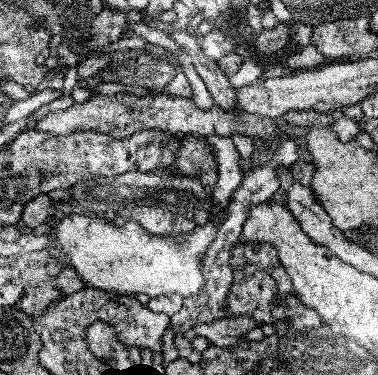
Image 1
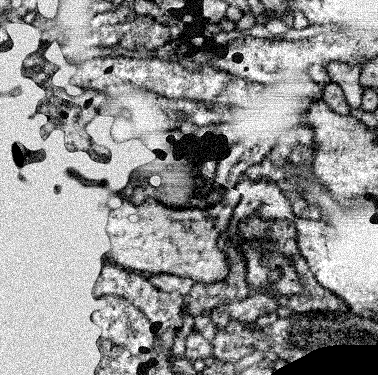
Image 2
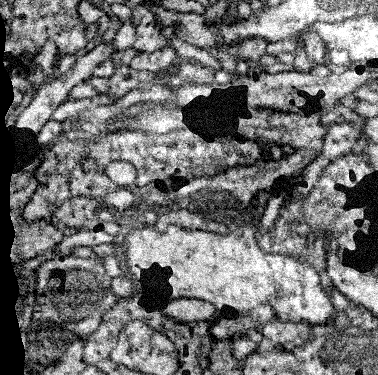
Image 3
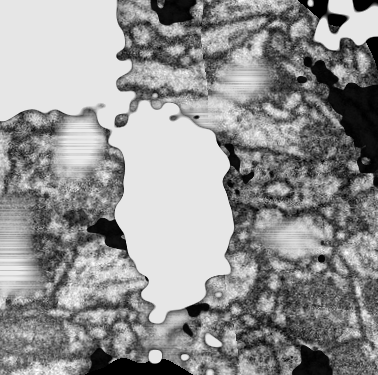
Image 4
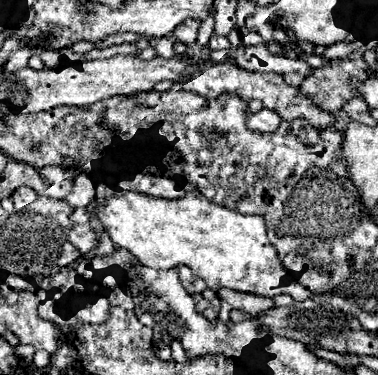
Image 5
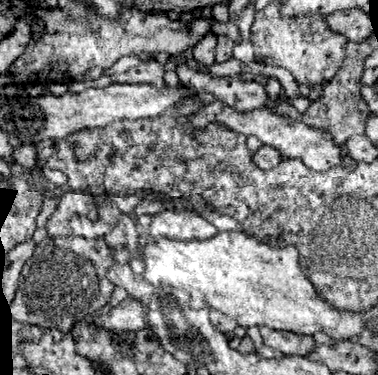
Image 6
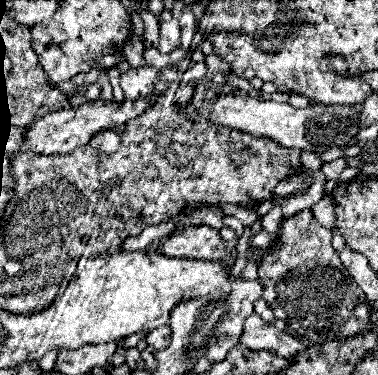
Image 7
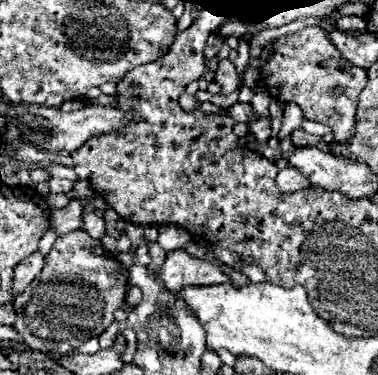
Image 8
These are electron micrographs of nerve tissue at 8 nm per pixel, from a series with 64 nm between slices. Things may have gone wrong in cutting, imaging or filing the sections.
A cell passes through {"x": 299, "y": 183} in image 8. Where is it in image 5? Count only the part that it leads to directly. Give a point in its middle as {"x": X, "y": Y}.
{"x": 268, "y": 122}

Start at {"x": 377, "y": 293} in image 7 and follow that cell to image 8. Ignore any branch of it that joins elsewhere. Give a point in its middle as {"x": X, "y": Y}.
{"x": 30, "y": 268}

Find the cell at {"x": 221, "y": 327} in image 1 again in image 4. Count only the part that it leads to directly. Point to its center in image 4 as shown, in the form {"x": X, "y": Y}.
{"x": 104, "y": 316}

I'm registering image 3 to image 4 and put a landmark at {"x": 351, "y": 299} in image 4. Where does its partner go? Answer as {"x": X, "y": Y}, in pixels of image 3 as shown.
{"x": 43, "y": 282}

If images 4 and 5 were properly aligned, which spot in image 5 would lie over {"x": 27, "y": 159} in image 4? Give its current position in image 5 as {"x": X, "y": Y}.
{"x": 320, "y": 145}

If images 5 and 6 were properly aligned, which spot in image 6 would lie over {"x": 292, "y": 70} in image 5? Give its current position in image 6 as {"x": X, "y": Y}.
{"x": 286, "y": 106}

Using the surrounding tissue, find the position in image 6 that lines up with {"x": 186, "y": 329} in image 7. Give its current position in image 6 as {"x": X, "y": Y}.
{"x": 192, "y": 316}

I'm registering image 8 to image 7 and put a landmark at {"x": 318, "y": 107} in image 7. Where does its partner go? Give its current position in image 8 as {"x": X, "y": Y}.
{"x": 47, "y": 109}

